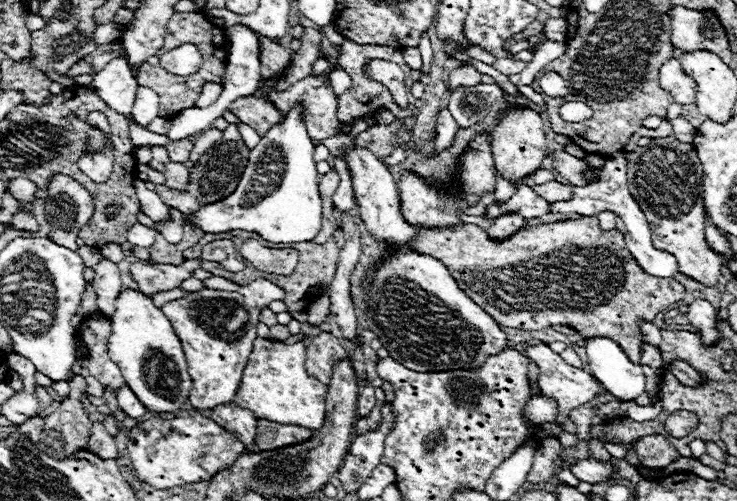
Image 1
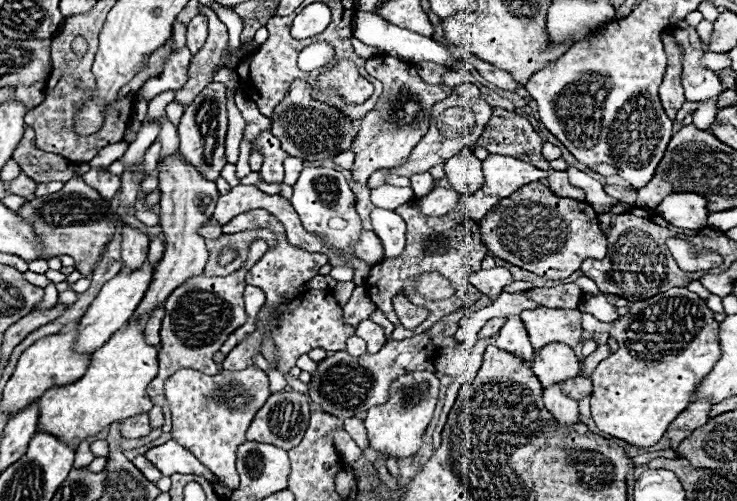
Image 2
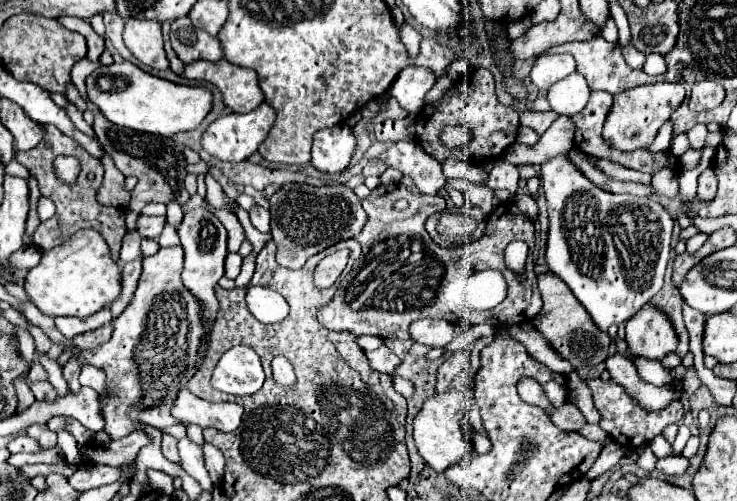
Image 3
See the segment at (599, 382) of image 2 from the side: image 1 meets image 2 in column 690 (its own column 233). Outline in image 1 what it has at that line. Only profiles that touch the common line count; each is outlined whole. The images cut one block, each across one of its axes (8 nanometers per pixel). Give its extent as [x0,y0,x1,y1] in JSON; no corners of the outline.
[162,278,284,410]

